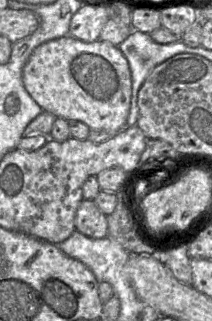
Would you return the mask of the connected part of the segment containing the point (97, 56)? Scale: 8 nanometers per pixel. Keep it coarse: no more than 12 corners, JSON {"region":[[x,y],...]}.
{"region":[[69,34],[22,71],[43,111],[93,130],[126,127],[121,50]]}

